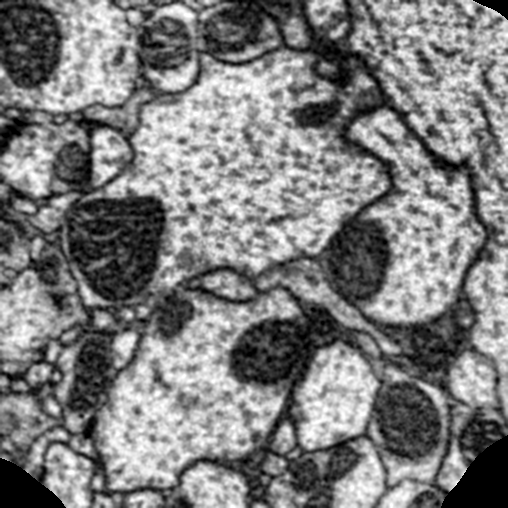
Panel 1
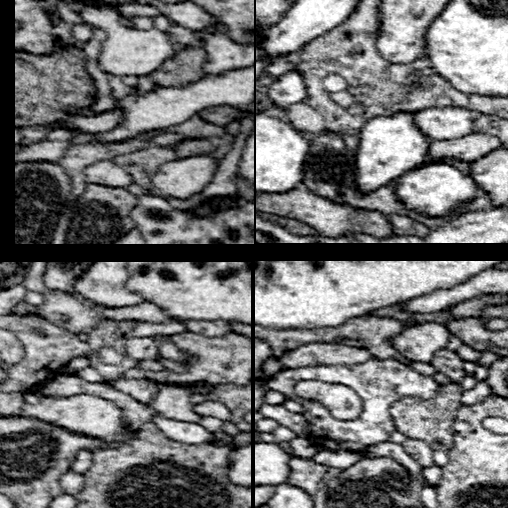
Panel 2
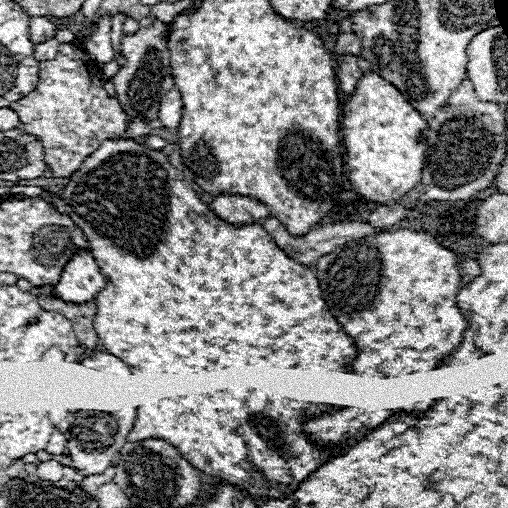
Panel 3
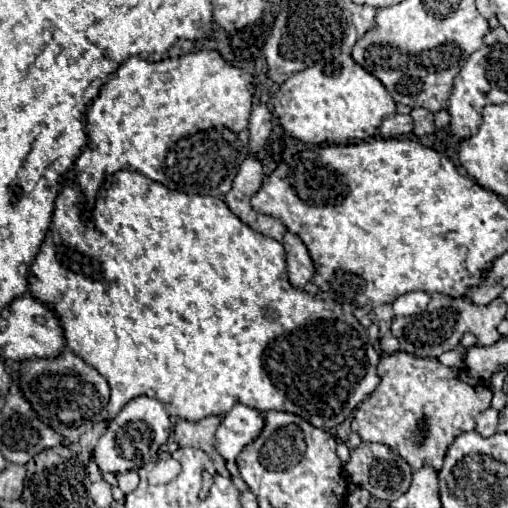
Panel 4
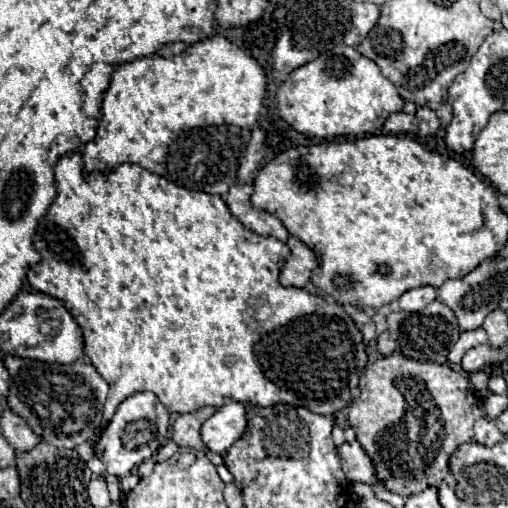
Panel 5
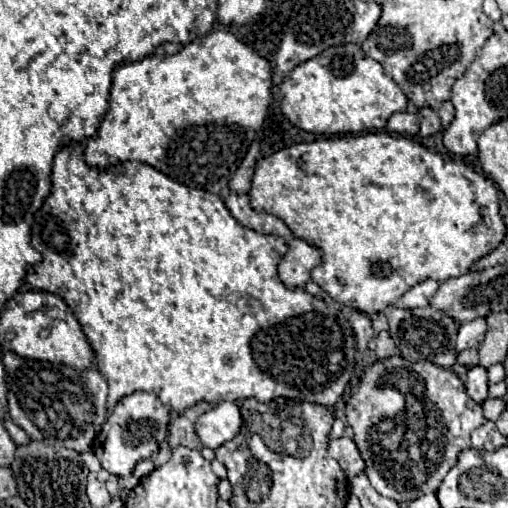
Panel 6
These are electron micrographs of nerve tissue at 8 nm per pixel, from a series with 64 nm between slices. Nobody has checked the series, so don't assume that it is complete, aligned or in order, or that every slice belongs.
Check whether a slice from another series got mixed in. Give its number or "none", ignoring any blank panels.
2

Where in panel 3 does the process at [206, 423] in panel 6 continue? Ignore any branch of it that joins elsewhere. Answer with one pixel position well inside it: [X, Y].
[82, 276]

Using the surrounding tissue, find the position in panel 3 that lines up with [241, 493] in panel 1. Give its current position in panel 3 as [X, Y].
[330, 7]

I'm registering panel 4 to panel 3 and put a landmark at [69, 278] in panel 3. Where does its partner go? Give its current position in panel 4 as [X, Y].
[246, 441]

